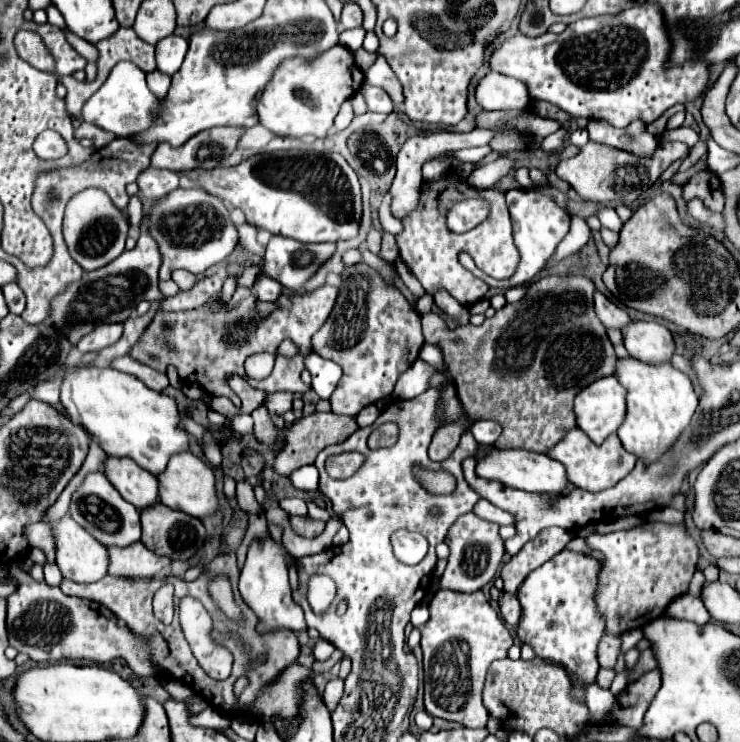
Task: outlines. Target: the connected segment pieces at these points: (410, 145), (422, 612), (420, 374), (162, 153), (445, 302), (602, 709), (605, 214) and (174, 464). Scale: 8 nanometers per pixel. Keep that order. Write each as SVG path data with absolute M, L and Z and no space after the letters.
M473 129L469 133L435 133L429 137L411 137L403 149L399 151L397 157L397 175L395 181L389 189L393 201L391 201L391 215L395 219L403 219L407 217L411 211L415 211L417 201L419 201L419 187L423 183L421 177L421 167L425 161L429 161L431 157L439 155L439 153L447 153L447 151L457 151L457 149L465 149L465 147L479 147L479 145L487 145L491 141L493 133L485 131L485 129Z
M419 603L413 611L411 611L411 625L413 627L419 627L423 623L427 623L427 617L429 617L429 609L425 603Z
M417 359L415 365L411 365L411 369L407 369L407 373L403 373L403 377L399 377L399 383L395 385L393 397L413 399L413 397L421 395L423 391L427 391L429 377L433 373L435 371L431 371L431 367L427 363L423 363L421 359Z
M213 127L197 133L177 149L161 143L151 157L151 167L171 171L189 171L195 167L213 169L237 149L243 133L245 129L241 127Z
M437 291L435 293L435 305L443 311L443 313L447 313L447 315L453 315L457 321L459 321L459 325L465 325L467 321L469 321L469 311L465 311L465 307L461 307L447 291Z
M591 685L591 689L587 689L587 709L589 709L589 717L595 723L601 723L611 711L613 711L613 695L601 687Z
M601 209L599 211L599 219L601 219L601 223L603 223L603 227L607 227L607 229L611 229L611 231L615 231L615 233L619 233L621 231L621 227L623 227L623 221L619 219L619 215L615 213L615 209Z
M175 453L171 455L167 469L157 475L159 481L159 501L171 509L189 513L193 517L213 515L217 511L217 495L215 495L215 475L213 469L203 463L193 453Z

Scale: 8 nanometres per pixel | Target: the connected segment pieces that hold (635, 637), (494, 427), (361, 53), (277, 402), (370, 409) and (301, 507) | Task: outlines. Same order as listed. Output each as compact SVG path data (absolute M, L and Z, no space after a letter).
M632 629L623 633L620 653L625 653L635 647L642 638L643 632L641 629Z
M475 421L471 425L471 433L477 443L493 445L497 441L497 437L501 435L501 425L495 421Z
M363 47L355 51L355 63L357 63L357 65L359 65L359 69L363 69L363 71L367 71L367 69L375 63L375 59L377 59L377 55L375 55L375 53L365 51Z
M289 391L271 393L268 394L267 399L265 399L265 407L267 407L270 415L283 415L285 411L291 409L291 403L293 403L293 393L289 393Z
M367 405L367 407L355 417L355 421L357 421L359 427L371 427L377 417L379 417L379 411L375 411L375 405Z
M291 497L291 499L283 499L279 501L281 509L285 509L289 515L307 515L307 503L303 503L301 499L297 497Z

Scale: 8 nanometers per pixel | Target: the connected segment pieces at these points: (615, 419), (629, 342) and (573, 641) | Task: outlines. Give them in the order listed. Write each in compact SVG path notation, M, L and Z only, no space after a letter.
M603 377L575 395L575 421L593 443L603 443L625 417L625 389L615 377Z
M629 321L629 325L625 325L621 333L625 349L639 361L669 361L675 351L671 331L657 321Z
M561 551L529 573L519 587L518 600L523 615L517 625L517 637L531 645L539 657L555 659L569 667L579 683L571 685L571 699L581 705L585 705L587 685L595 683L599 671L597 645L603 637L603 619L597 615L597 605L593 601L599 567L597 559L589 555Z

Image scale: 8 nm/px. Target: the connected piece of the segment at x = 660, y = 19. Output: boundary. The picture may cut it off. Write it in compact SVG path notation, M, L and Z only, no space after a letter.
M643 3L615 17L589 17L571 23L561 35L545 33L541 37L515 35L505 39L491 51L491 71L519 79L529 87L529 95L537 101L549 101L573 117L603 119L613 127L627 127L639 119L645 125L659 119L669 107L691 103L709 89L709 63L685 61L681 65L667 67L671 59L671 39L665 27L663 9L659 3Z

